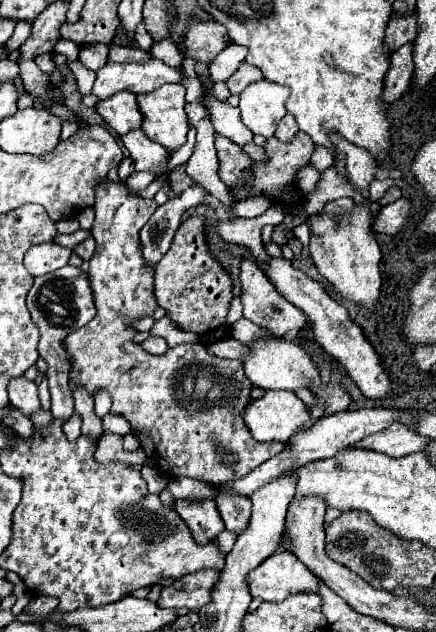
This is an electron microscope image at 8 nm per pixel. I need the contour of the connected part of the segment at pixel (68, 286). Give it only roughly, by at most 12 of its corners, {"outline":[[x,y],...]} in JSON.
{"outline":[[80,267],[36,277],[26,307],[40,327],[50,413],[74,411],[60,341],[96,315]]}

